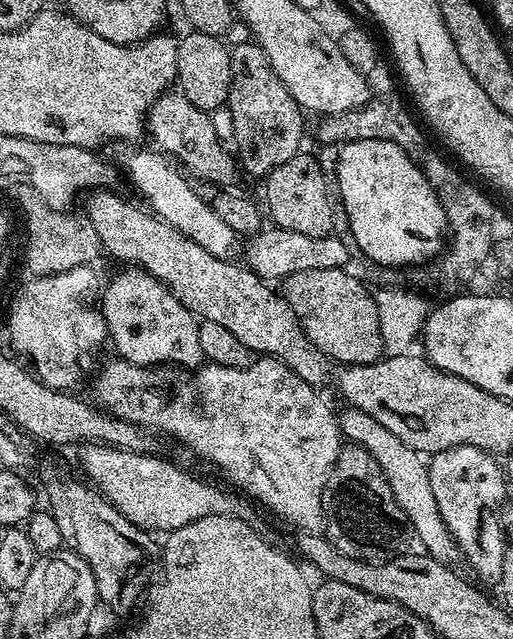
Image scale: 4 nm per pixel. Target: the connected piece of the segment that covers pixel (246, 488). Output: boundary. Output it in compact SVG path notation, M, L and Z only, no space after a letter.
M265 355L243 369L206 363L193 375L181 367L155 367L113 360L102 370L99 368L98 378L97 373L93 378L93 400L107 413L145 425L167 438L175 437L184 448L215 465L231 481L231 486L239 485L234 487L255 502L263 501L276 516L295 525L295 530L316 533L323 528L322 496L330 469L344 447L344 438L335 410L326 406L315 386L304 383L304 379L283 361Z

